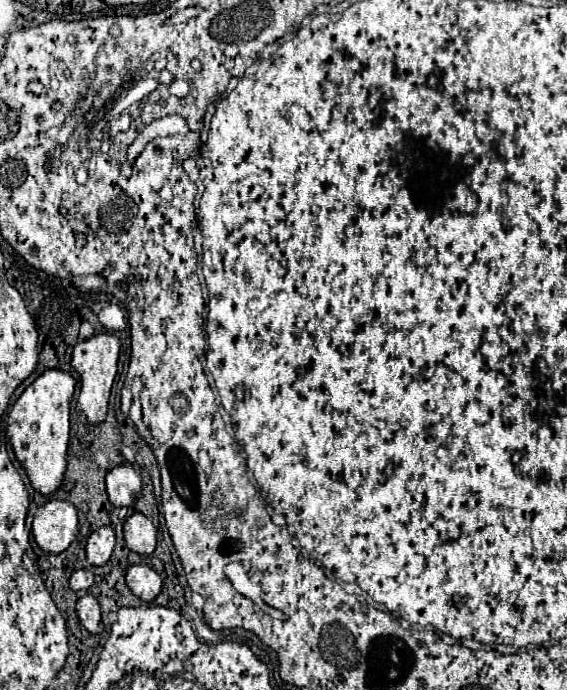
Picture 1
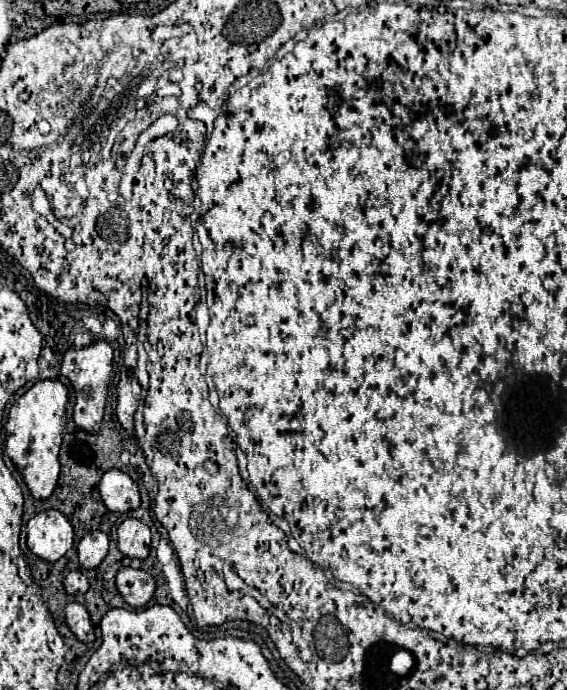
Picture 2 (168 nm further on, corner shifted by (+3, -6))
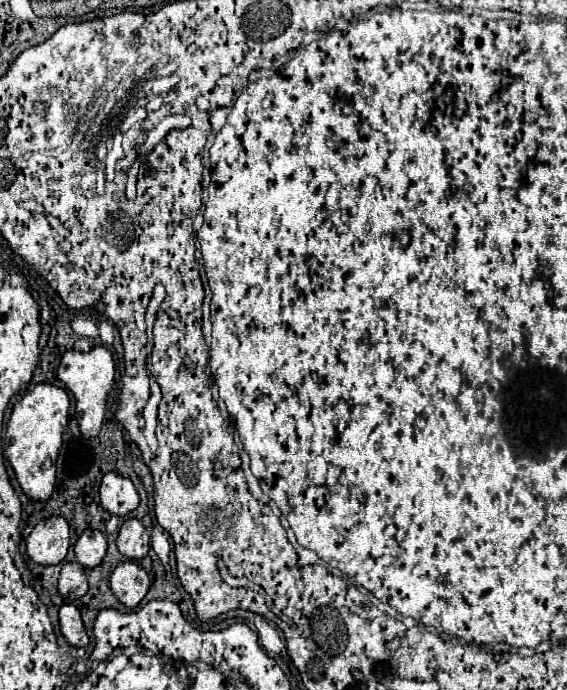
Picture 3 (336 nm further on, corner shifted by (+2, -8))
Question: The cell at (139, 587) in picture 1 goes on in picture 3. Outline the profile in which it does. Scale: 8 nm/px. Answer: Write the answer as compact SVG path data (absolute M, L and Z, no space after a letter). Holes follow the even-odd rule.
M127 561L127 563L119 563L113 569L109 585L115 597L125 607L137 607L141 599L147 595L151 581L149 575L135 561Z

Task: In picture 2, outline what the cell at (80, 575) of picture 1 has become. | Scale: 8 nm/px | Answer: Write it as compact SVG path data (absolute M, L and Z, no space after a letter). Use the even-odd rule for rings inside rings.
M70 571L64 579L64 589L68 595L84 595L88 591L88 579L80 571Z

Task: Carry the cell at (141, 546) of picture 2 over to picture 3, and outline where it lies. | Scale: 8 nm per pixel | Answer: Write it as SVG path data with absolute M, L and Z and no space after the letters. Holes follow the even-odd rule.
M131 517L119 527L117 547L129 559L143 559L149 553L149 531L141 521Z

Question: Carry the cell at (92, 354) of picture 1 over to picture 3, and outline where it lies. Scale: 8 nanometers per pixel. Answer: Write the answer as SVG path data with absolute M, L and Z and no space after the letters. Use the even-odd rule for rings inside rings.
M97 345L87 353L67 351L63 355L61 363L59 363L57 377L75 397L75 419L77 419L79 429L81 429L85 439L97 437L97 433L101 429L101 423L103 423L103 417L105 417L107 395L109 395L109 391L113 387L113 375L115 375L113 357L103 345Z

